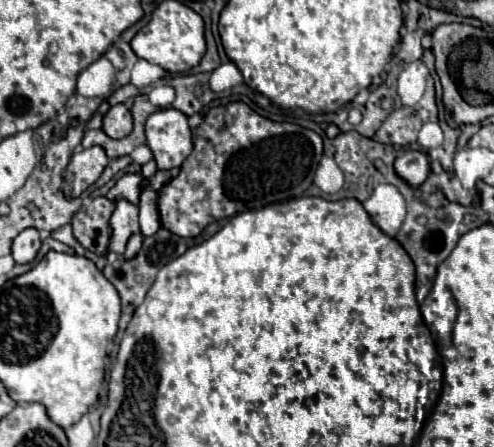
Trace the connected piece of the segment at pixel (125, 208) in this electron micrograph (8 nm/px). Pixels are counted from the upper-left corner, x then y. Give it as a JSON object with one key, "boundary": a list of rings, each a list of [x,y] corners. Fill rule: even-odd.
{"boundary":[[[126,200],[116,202],[116,210],[110,218],[112,226],[112,238],[110,238],[110,252],[122,254],[126,248],[126,242],[132,234],[140,232],[138,226],[138,206],[130,204]]]}

